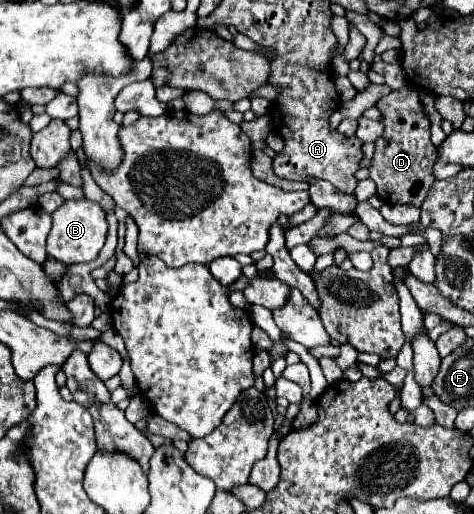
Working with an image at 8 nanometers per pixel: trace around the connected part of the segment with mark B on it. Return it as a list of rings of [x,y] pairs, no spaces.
[[[87,198],[67,200],[57,212],[53,212],[53,228],[47,238],[47,254],[63,264],[91,262],[103,248],[105,236],[107,236],[105,210],[97,202],[91,202]]]

